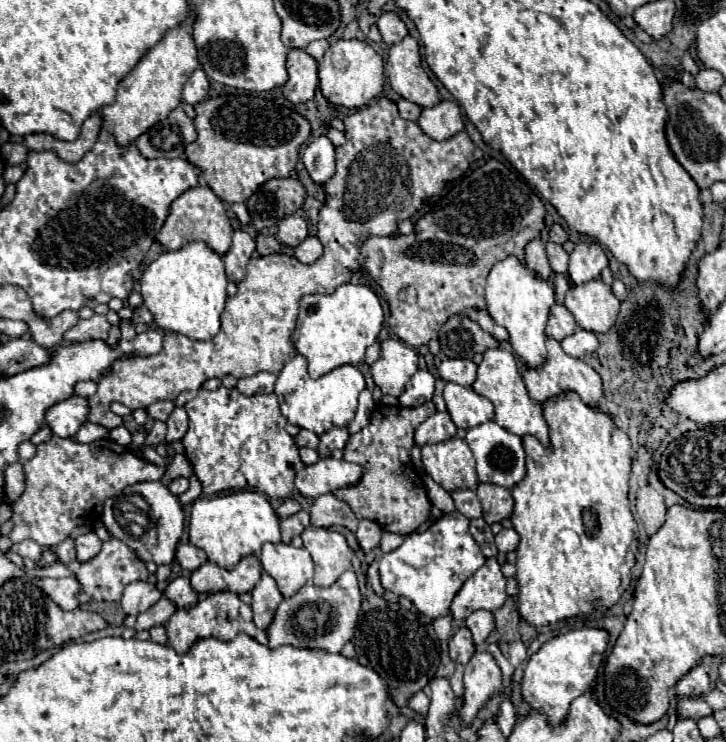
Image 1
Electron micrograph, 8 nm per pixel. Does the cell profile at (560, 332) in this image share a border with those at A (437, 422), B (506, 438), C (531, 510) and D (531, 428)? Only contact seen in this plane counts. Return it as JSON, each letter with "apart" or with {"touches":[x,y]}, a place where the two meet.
{"A":"apart","B":"apart","C":{"touches":[554,339]},"D":"apart"}

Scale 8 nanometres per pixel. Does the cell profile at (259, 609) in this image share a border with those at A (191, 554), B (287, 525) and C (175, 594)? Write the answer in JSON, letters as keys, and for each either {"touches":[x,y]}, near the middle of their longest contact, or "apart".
{"A":"apart","B":"apart","C":"apart"}

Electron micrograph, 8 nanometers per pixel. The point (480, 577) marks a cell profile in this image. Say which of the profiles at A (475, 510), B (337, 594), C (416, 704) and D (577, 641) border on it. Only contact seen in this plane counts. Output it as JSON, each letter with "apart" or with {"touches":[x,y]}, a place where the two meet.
{"A":"apart","B":"apart","C":"apart","D":"apart"}

